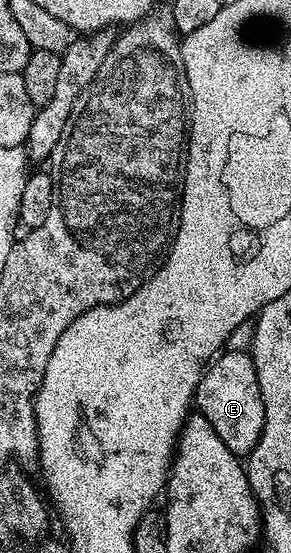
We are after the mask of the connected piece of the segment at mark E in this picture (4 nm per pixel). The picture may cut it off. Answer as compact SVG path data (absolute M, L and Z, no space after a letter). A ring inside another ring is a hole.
M232 350L213 358L203 372L198 390L194 392L194 405L197 412L212 423L216 435L220 435L220 443L224 443L228 451L235 453L239 459L249 455L264 427L262 396L258 390L256 367L249 352Z

